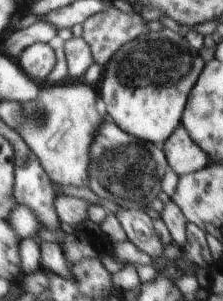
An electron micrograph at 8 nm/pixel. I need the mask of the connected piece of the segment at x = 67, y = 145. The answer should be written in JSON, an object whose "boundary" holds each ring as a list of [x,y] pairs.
{"boundary":[[[78,82],[42,87],[35,99],[20,103],[22,120],[16,132],[38,157],[53,183],[88,187],[91,147],[105,121],[98,112],[98,97],[91,85]]]}

